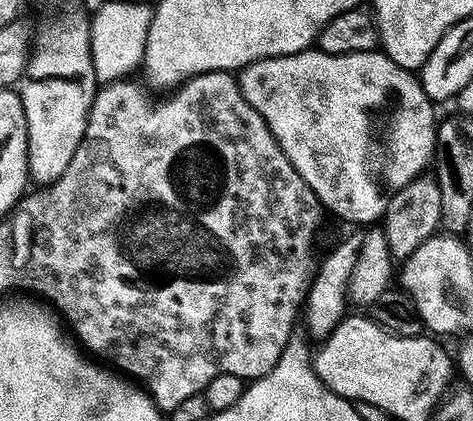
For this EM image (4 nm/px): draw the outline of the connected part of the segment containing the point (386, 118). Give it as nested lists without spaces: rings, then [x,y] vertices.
[[[309,47],[294,55],[258,59],[247,65],[246,68],[239,70],[238,80],[246,103],[250,103],[250,107],[254,107],[254,111],[258,111],[258,115],[262,115],[262,119],[268,125],[274,139],[282,147],[286,159],[290,159],[294,171],[298,171],[298,175],[302,175],[302,179],[306,179],[306,183],[316,193],[316,198],[319,199],[321,206],[327,212],[329,209],[334,216],[349,221],[352,227],[368,227],[379,222],[384,216],[388,200],[392,198],[392,194],[397,193],[402,187],[406,187],[406,183],[410,183],[414,178],[421,176],[427,170],[424,169],[427,165],[429,168],[433,164],[438,124],[438,116],[436,117],[435,111],[432,110],[435,109],[434,102],[426,95],[419,76],[413,70],[398,67],[398,63],[390,60],[383,51],[330,55],[320,52],[319,48]]]

